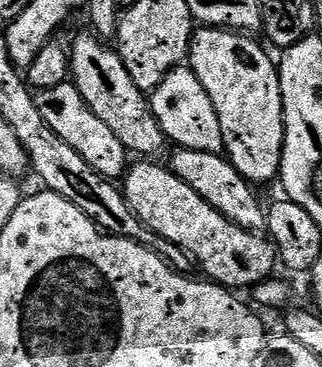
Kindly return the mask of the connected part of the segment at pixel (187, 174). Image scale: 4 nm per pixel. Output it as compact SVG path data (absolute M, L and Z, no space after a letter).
M176 147L174 151L169 161L172 174L181 178L185 186L193 186L193 190L197 190L197 194L201 194L201 198L205 198L205 202L213 206L213 210L225 214L229 222L250 232L262 233L266 229L267 214L264 205L259 205L259 200L255 197L256 189L241 174L237 174L226 155L180 147Z

